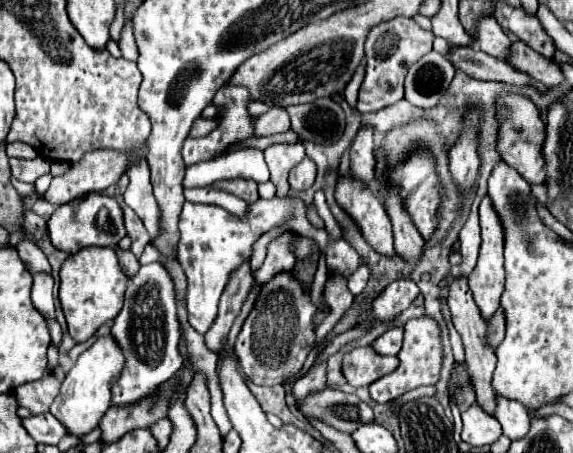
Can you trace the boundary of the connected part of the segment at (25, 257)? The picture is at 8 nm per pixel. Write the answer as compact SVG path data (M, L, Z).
M22 240L18 246L16 246L22 262L26 264L26 268L30 270L30 274L38 274L38 272L52 272L50 268L50 262L48 258L44 256L44 252L32 242L32 240Z

